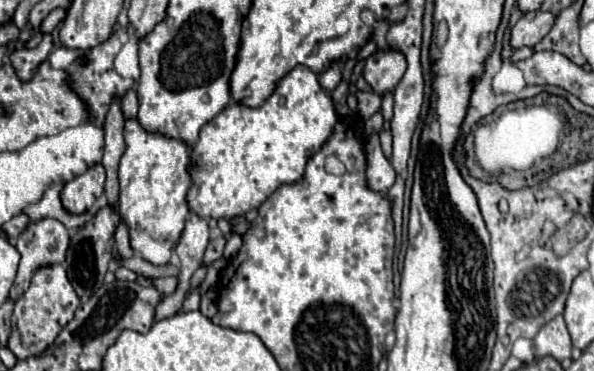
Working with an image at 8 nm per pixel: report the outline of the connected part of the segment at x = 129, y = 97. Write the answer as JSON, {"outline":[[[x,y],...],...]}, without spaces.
{"outline":[[[130,89],[124,99],[122,99],[122,111],[124,111],[124,117],[134,117],[138,113],[138,95],[134,89]]]}

